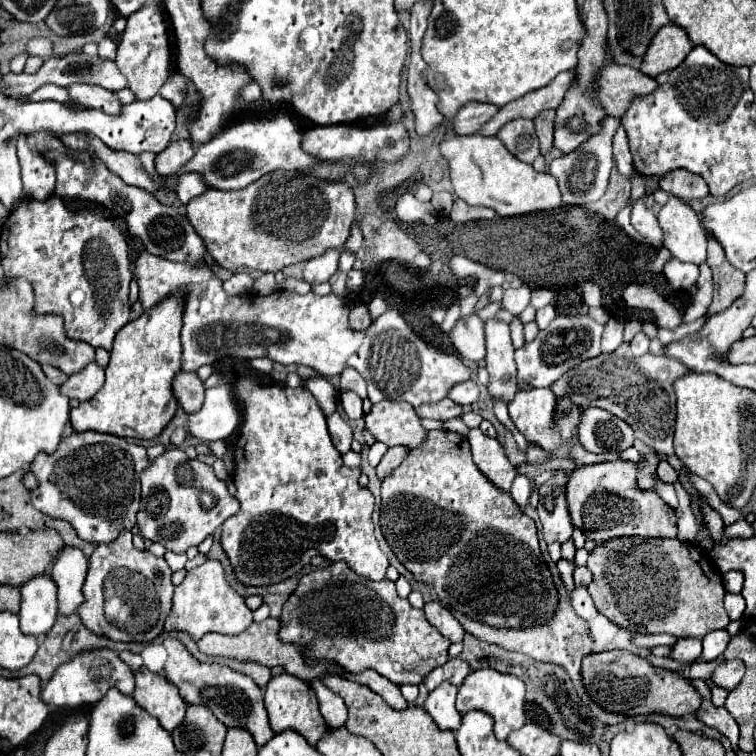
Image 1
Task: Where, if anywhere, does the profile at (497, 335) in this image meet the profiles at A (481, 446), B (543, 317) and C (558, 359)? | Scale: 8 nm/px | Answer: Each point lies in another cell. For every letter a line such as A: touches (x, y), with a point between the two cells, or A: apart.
A: apart
B: apart
C: touches (516, 368)

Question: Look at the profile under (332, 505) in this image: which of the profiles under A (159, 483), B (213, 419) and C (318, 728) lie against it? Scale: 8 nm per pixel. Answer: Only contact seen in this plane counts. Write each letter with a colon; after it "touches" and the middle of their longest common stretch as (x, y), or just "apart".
A: touches (235, 512)
B: touches (237, 403)
C: apart

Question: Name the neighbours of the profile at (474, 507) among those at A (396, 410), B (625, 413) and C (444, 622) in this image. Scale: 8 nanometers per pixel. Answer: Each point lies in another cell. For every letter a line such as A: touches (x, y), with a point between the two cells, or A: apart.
A: touches (422, 445)
B: apart
C: touches (444, 606)

